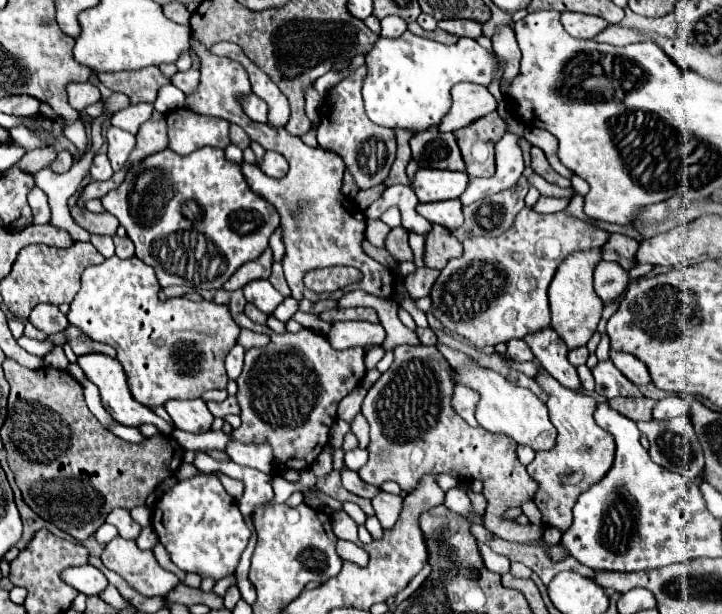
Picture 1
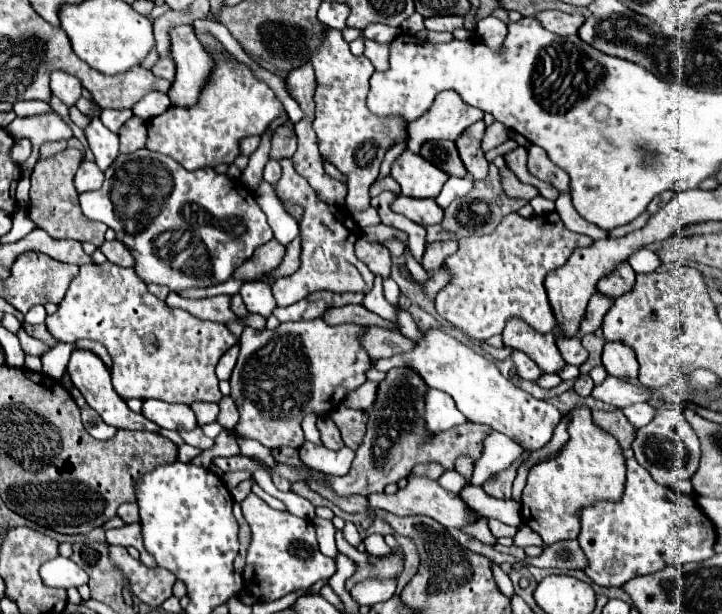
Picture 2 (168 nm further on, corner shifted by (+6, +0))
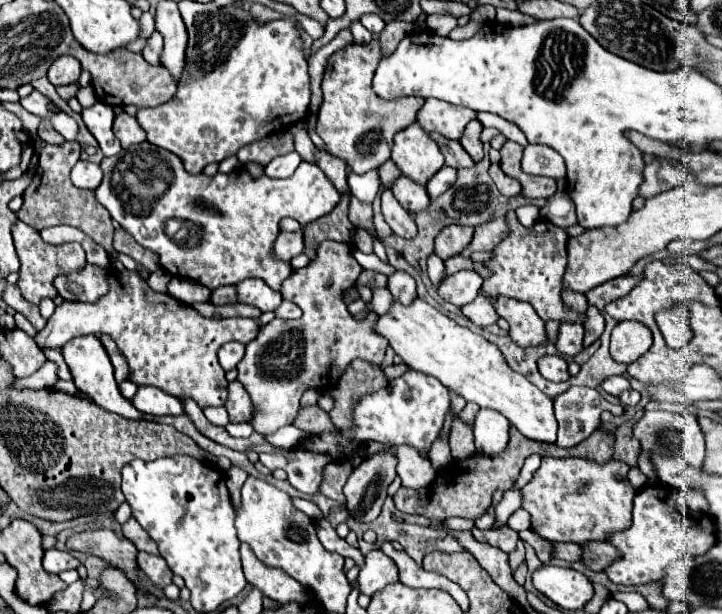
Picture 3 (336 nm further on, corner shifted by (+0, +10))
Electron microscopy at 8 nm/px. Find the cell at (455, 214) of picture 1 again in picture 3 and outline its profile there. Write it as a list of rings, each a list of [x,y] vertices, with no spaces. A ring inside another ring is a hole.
[[[403,174],[391,184],[391,192],[407,212],[419,212],[429,204],[427,190]]]

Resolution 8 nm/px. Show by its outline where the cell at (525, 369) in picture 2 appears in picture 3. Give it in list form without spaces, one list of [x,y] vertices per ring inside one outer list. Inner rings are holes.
[[[559,354],[557,356],[543,356],[539,358],[539,372],[551,380],[551,382],[565,382],[571,378],[569,370],[567,370],[567,360],[561,358]]]

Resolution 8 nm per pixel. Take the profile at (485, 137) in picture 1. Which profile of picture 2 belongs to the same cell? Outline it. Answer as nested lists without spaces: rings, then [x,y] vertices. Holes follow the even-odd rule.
[[[479,120],[473,126],[469,126],[469,130],[461,134],[461,138],[455,140],[459,156],[467,168],[467,174],[471,174],[473,178],[485,178],[489,174],[489,162],[485,160],[485,152],[481,148],[483,134],[485,134],[485,122]]]

